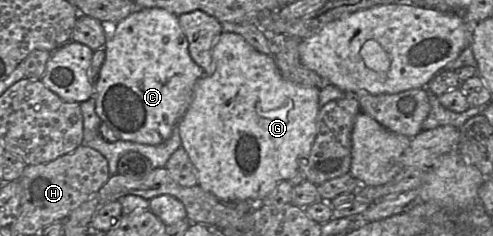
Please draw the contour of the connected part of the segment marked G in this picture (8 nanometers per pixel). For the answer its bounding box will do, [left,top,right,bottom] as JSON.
[178,30,320,203]

